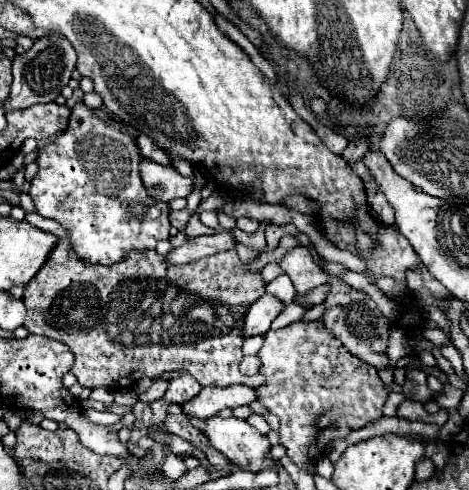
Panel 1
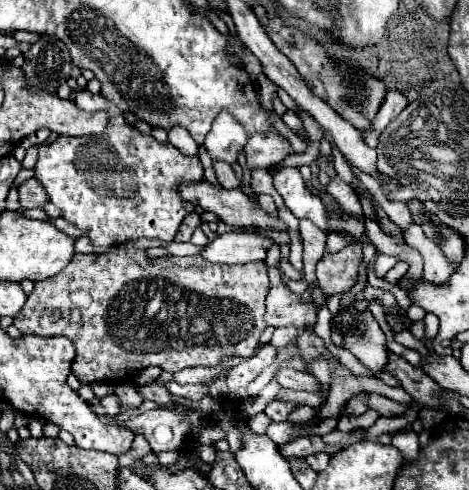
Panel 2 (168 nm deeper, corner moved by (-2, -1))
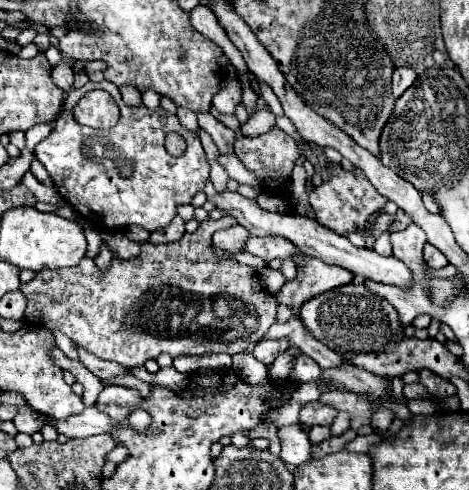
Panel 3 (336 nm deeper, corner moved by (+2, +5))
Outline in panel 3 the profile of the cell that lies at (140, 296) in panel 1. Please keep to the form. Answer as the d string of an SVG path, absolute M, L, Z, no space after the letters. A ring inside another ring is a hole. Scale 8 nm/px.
M224 216L220 218L218 222L216 220L204 220L200 222L198 230L194 234L184 234L180 240L176 242L170 242L170 244L144 244L142 252L138 258L132 258L132 260L112 260L112 266L110 270L106 270L106 280L102 278L104 272L98 270L98 266L94 264L92 258L84 258L78 266L74 268L58 268L58 270L42 270L38 272L38 276L28 282L28 284L20 284L20 290L24 292L26 300L28 300L28 306L26 306L26 320L36 324L36 326L44 326L48 330L62 330L66 336L70 336L70 340L74 340L78 346L86 348L88 352L92 352L94 356L102 358L102 360L112 360L112 362L118 362L120 366L142 366L146 360L150 358L156 358L158 354L162 352L168 352L172 358L176 356L182 356L182 354L208 354L208 352L226 352L226 354L234 354L234 352L244 352L250 344L256 344L262 340L262 336L268 332L268 328L276 322L276 298L272 294L266 296L262 284L260 284L260 278L256 274L254 268L250 266L244 266L244 264L238 264L232 256L216 256L214 250L212 250L212 234L216 230L222 230L226 226L234 226L236 220L232 216Z

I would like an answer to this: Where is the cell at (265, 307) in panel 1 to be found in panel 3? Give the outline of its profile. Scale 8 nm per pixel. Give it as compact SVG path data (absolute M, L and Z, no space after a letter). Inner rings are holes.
M304 256L302 264L298 264L296 278L282 286L276 300L278 300L278 304L290 306L292 312L298 316L298 308L306 300L310 300L326 290L350 284L352 278L354 278L354 274L348 272L346 268L338 268L338 266L326 264L322 260L314 260L312 256Z

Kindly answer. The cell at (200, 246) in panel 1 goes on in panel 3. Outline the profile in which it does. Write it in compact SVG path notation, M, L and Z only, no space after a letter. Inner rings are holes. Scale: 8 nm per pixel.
M252 236L246 242L246 252L260 256L266 262L272 262L274 258L284 260L284 258L290 258L294 254L300 254L300 250L290 240L286 240L282 236L264 236L264 238Z

